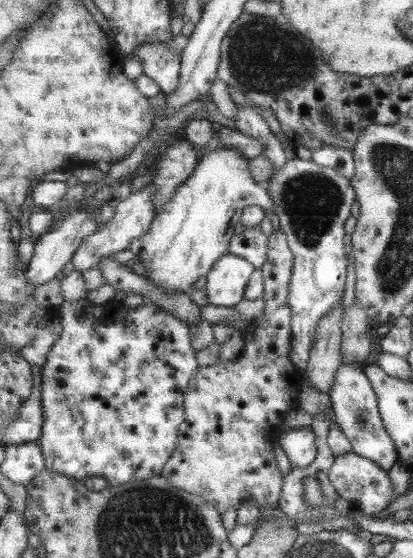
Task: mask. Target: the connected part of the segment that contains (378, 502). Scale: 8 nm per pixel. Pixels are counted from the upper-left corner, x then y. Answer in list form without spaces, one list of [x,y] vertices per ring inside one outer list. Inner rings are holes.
[[[354,452],[336,457],[329,470],[329,477],[341,498],[345,498],[352,504],[352,509],[360,513],[372,516],[382,514],[397,497],[390,475],[377,462]]]

